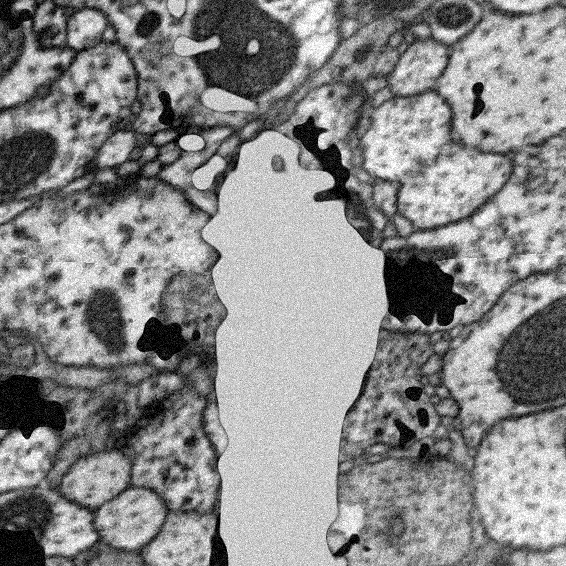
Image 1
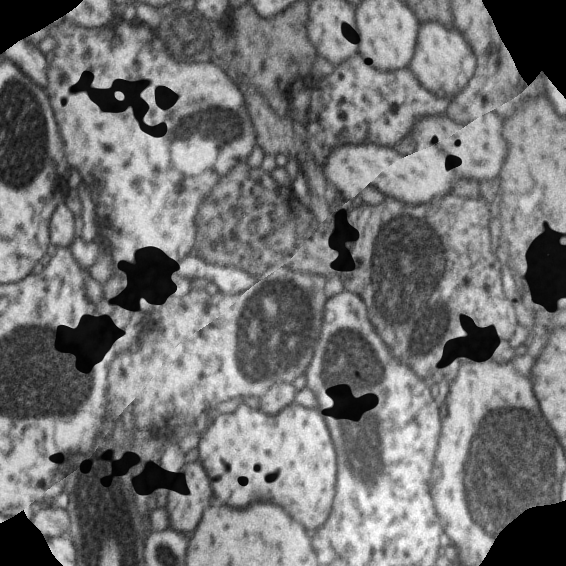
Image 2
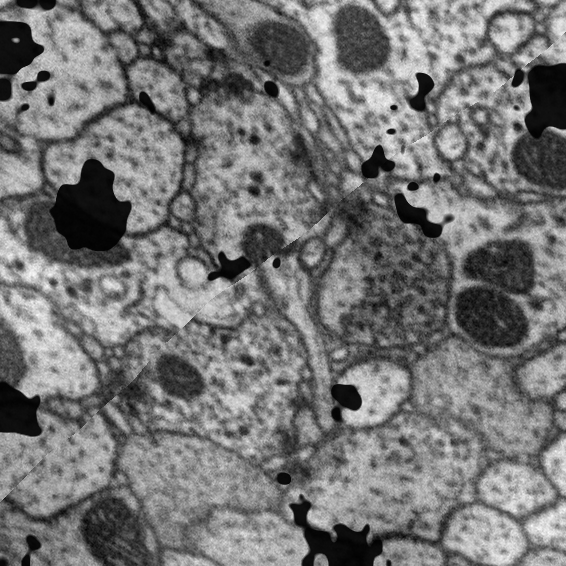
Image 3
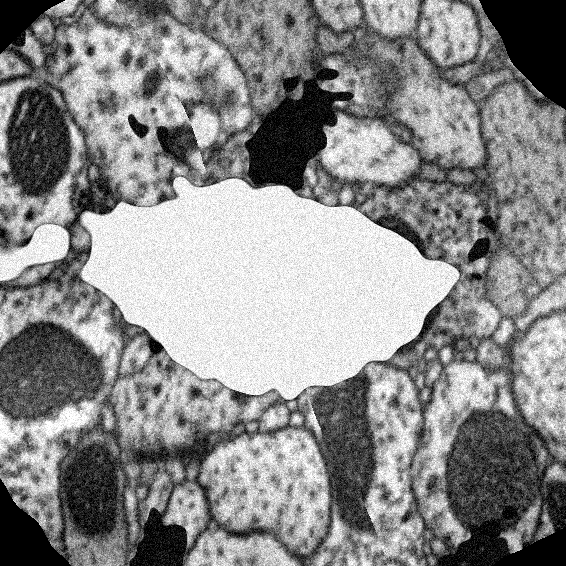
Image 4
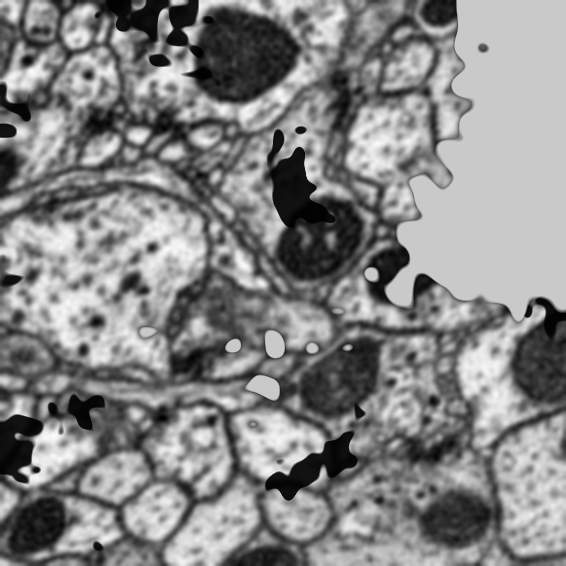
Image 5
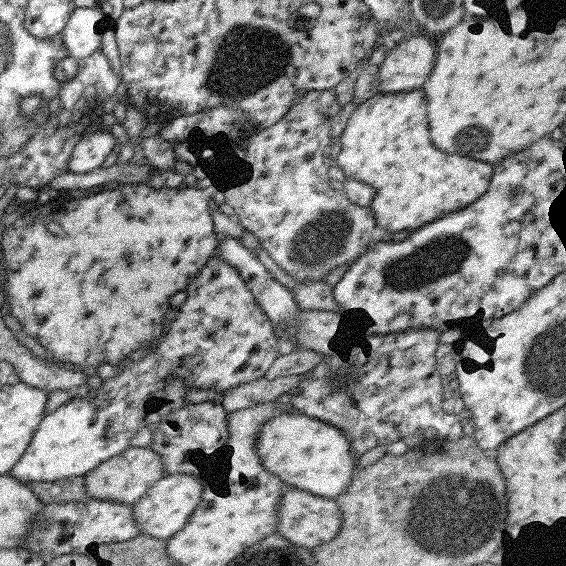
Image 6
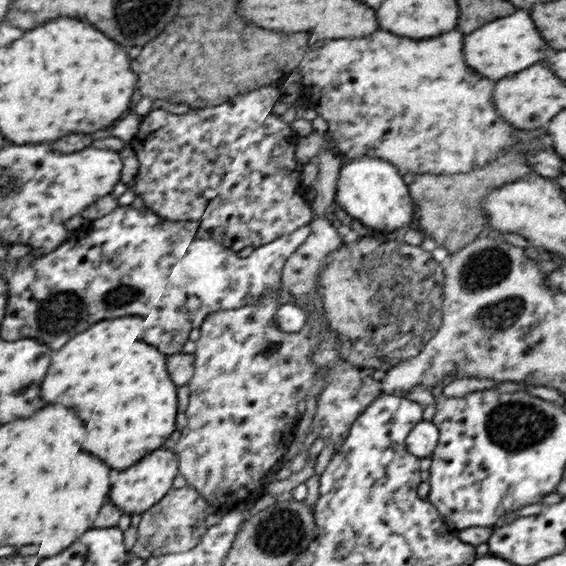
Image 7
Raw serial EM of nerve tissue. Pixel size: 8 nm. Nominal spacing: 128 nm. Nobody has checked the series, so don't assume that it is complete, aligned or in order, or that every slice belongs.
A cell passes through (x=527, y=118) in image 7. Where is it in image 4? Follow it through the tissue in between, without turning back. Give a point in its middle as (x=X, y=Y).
(x=335, y=3)

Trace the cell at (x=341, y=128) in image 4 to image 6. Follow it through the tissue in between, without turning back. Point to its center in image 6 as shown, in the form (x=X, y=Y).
(x=310, y=455)

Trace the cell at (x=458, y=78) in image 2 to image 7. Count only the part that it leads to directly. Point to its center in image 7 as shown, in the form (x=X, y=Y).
(x=425, y=7)

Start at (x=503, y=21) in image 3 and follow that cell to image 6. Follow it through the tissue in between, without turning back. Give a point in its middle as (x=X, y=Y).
(x=82, y=35)

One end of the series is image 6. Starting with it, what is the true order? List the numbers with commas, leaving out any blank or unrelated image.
6, 5, 1, 2, 4, 3, 7

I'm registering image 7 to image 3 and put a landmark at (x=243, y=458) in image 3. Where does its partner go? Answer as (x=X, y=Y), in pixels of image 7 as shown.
(x=255, y=86)

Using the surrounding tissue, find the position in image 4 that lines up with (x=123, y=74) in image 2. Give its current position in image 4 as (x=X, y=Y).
(x=140, y=78)

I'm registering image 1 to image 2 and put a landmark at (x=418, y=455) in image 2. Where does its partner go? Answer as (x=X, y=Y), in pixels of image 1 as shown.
(x=489, y=283)

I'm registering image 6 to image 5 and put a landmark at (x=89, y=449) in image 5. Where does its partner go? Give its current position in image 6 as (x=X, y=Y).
(x=89, y=449)

